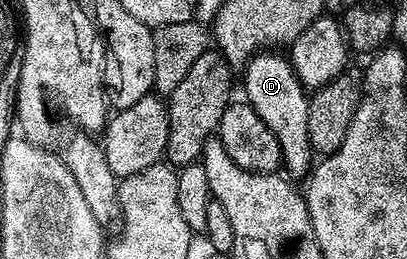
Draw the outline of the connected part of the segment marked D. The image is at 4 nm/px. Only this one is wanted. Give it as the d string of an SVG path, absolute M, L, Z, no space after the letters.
M267 49L252 56L245 65L242 75L242 87L246 90L245 102L260 117L276 139L282 154L282 167L285 174L305 176L312 167L312 152L308 141L308 98L307 88L296 77L289 58L285 54Z

